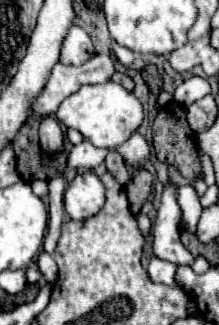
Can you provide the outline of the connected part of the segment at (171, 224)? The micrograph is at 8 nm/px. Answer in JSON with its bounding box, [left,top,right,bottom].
[153,183,195,265]

